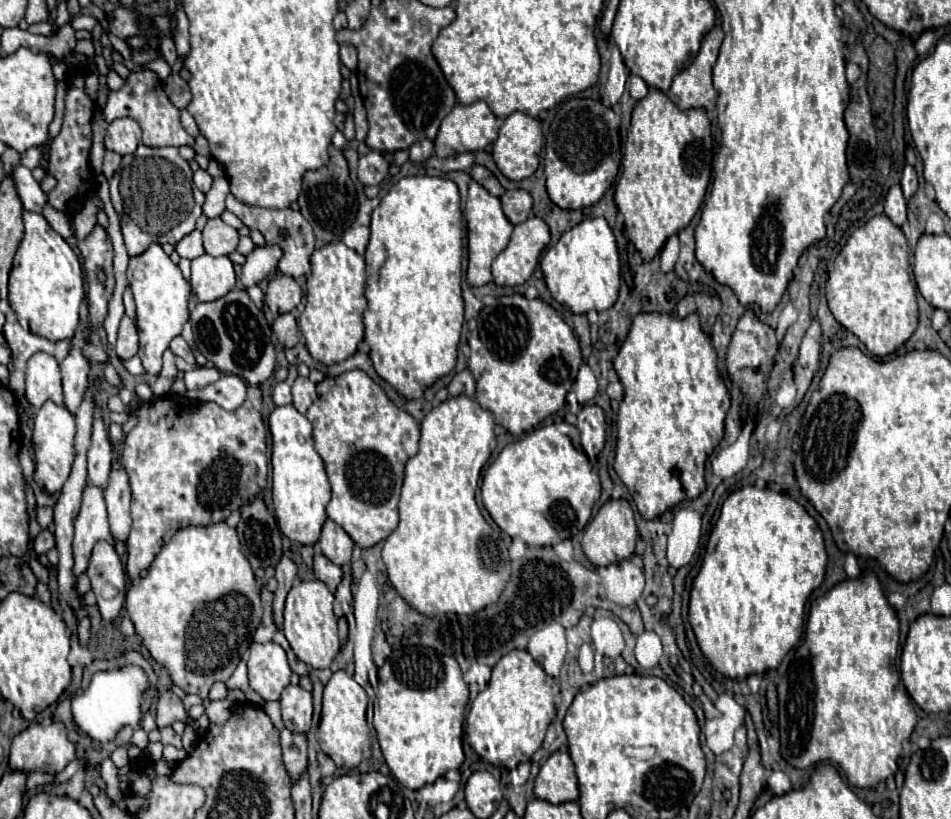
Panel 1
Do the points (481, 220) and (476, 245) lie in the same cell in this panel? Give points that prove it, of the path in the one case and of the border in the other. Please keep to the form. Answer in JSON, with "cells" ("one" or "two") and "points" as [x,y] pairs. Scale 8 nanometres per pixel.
{"cells":"one","points":[[484,236]]}

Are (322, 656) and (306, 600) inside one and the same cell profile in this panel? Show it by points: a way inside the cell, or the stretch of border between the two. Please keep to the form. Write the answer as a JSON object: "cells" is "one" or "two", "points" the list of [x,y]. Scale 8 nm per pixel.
{"cells":"one","points":[[314,628]]}

